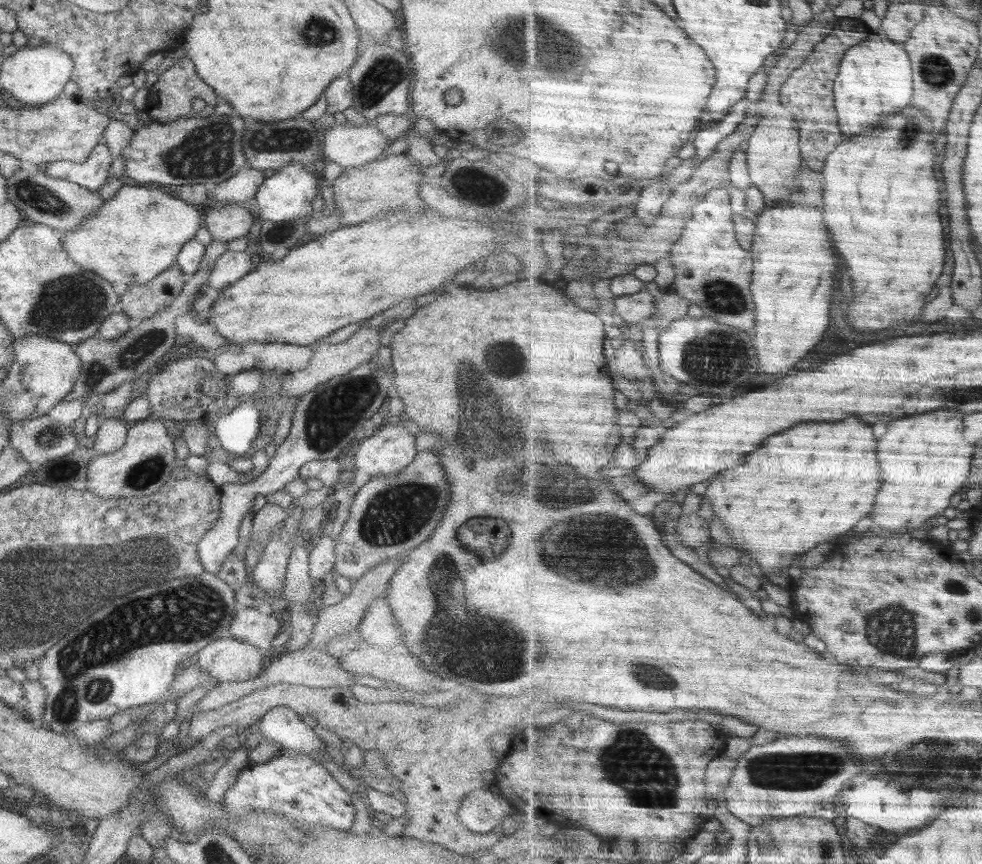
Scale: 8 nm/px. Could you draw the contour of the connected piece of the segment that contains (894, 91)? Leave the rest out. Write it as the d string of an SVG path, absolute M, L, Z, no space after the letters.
M873 32L866 42L848 50L840 68L835 99L846 140L882 130L882 122L888 120L888 116L904 112L914 101L915 67L904 42Z

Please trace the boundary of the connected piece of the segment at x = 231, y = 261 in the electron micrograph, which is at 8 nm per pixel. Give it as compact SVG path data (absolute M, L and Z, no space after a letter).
M224 251L210 272L208 286L220 293L220 290L243 278L252 268L249 258L250 255L246 251Z

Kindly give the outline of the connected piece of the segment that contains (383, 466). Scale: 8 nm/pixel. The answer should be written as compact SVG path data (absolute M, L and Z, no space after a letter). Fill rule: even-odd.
M402 424L384 426L376 429L372 435L365 436L362 443L357 447L354 458L354 471L368 474L368 476L389 476L391 473L400 472L406 468L416 456L416 438ZM386 452L396 452L396 456L384 456Z

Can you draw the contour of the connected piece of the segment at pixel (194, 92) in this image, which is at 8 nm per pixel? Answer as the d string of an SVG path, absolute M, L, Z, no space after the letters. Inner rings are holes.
M182 57L160 74L158 81L149 87L145 111L154 121L160 121L161 123L170 123L180 117L196 118L198 116L206 118L215 113L216 100L218 98L214 94L214 89L210 88L197 75L194 63L188 57ZM196 98L203 98L207 103L201 111L192 108L192 102Z

